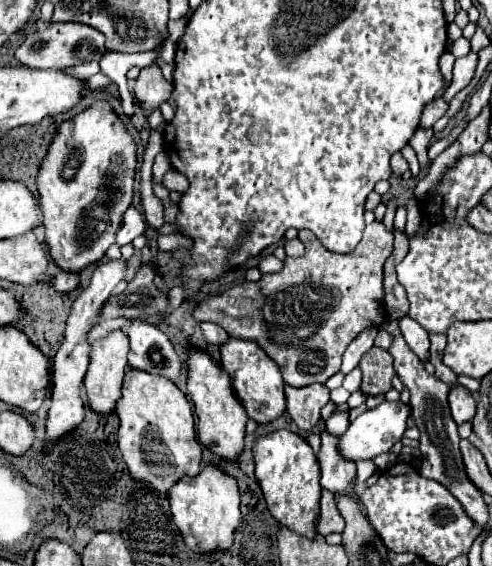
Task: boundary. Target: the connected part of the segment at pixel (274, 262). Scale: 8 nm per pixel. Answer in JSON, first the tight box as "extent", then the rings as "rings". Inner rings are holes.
{"extent":[258,256,284,274],"rings":[[[266,256],[266,258],[260,260],[258,270],[260,270],[262,274],[266,274],[266,272],[278,272],[278,268],[282,268],[282,266],[284,266],[284,264],[282,264],[278,258],[274,258],[274,256]]]}

